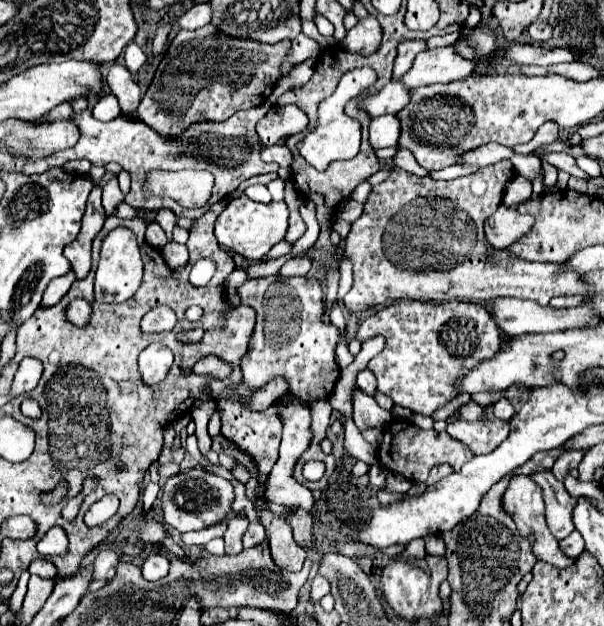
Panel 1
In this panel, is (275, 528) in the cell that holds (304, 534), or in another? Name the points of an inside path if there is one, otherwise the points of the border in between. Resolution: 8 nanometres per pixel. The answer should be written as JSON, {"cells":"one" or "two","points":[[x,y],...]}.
{"cells":"two","points":[[264,509],[277,518],[285,519],[286,523],[289,523],[292,528],[293,538],[296,540],[296,543],[300,547],[308,549]]}

